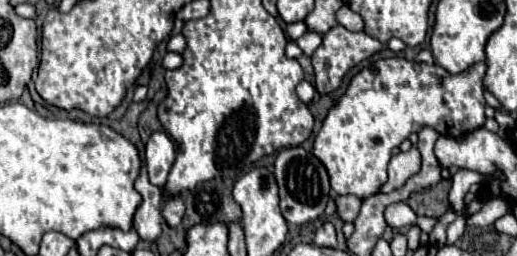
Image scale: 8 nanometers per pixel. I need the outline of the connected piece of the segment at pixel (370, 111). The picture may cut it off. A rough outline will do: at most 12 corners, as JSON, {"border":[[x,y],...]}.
{"border":[[381,58],[313,142],[337,194],[369,198],[423,126],[485,122],[485,62]]}

